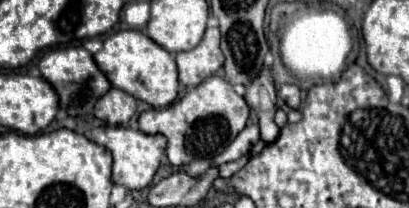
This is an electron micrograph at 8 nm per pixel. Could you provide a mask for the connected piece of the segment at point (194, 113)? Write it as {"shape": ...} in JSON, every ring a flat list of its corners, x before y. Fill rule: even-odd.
{"shape":[[210,76,202,84,188,88,186,96,166,108,152,108,140,114,138,124,146,134,164,134,168,140,166,156,170,164,184,166,196,158,216,158,246,126,250,108,246,100,234,92,232,84,220,76]]}

